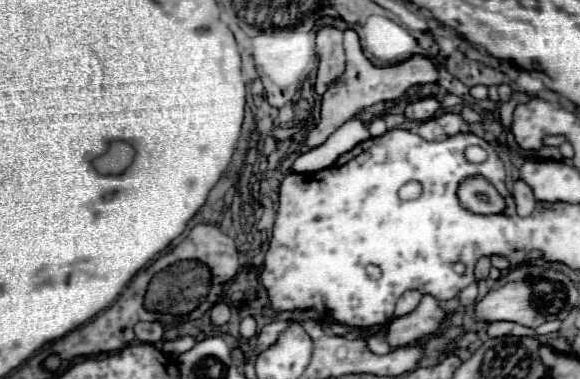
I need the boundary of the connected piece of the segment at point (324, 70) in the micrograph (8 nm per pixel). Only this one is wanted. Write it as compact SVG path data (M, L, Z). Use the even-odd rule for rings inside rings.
M322 28L316 38L316 50L318 50L318 80L316 80L316 92L324 94L328 84L344 72L344 48L342 48L342 32L334 28Z

